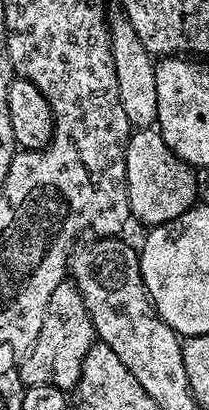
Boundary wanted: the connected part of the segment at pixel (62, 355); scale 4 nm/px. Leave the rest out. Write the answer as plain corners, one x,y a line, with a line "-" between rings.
65,282
57,286
49,298
45,322
41,322
41,334
19,367
19,377
24,385
52,384
64,390
73,390
79,385
85,354
89,354
96,343
95,326
77,286
73,282

